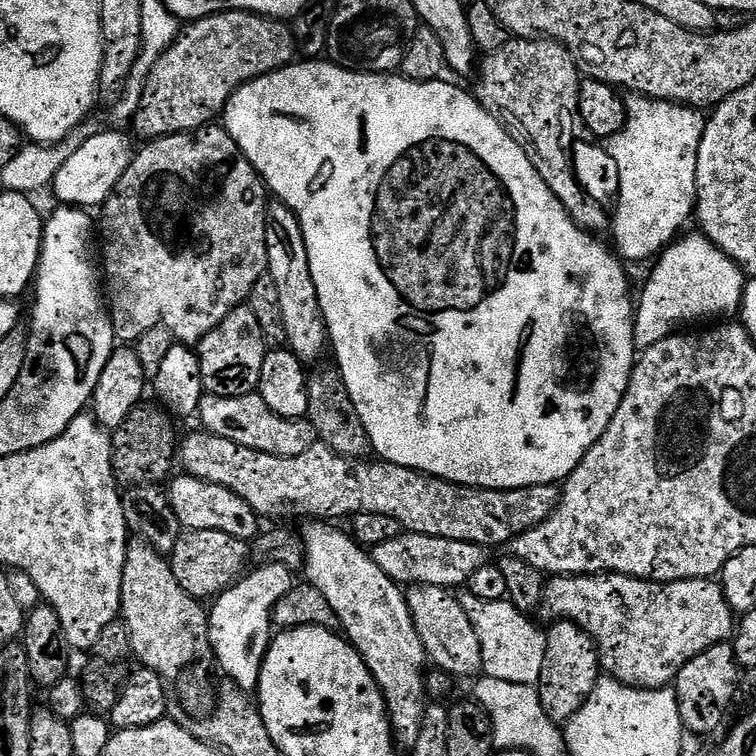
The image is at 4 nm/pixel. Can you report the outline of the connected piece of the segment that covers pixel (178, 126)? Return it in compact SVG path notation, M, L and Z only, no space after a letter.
M216 12L212 16L207 16L201 20L191 21L177 36L173 44L165 50L158 58L158 62L152 67L152 73L148 75L148 81L144 87L144 97L140 99L140 108L136 112L134 127L140 136L144 138L159 138L161 136L173 136L175 132L192 132L196 128L203 128L211 125L212 120L223 113L224 107L228 105L228 99L231 98L246 82L257 80L259 76L270 74L274 70L284 68L287 64L293 63L297 59L298 49L296 47L296 38L292 33L291 23L275 19L271 16L259 16L256 12Z

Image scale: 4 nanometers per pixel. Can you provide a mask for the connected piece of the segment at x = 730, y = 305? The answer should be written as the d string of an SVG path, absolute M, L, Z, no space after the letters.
M703 234L685 235L668 245L651 265L652 273L644 284L644 293L634 308L634 338L637 349L643 350L662 342L677 331L679 324L692 324L695 320L712 320L715 316L732 318L741 311L744 303L745 273L739 264L727 256L718 245Z

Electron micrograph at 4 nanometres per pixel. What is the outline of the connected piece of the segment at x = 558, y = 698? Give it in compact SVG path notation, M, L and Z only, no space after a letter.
M563 618L547 629L548 645L546 658L542 662L542 674L538 691L540 701L551 720L566 722L590 698L597 680L601 679L600 654L596 651L596 641L585 628L573 620Z

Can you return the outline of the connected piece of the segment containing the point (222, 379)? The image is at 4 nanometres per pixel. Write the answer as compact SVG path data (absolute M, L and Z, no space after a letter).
M240 304L210 334L200 339L198 355L204 392L214 396L250 396L260 387L262 362L267 358L270 345L264 339L258 317L247 304Z

